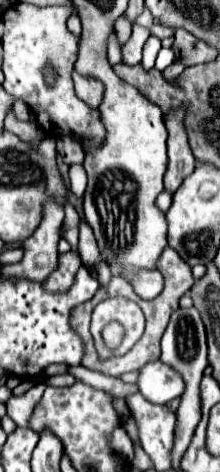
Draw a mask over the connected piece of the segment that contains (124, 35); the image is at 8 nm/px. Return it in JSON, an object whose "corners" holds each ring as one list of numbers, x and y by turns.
{"corners":[[121,17,119,23,115,23,115,35,117,35,119,45,123,45,125,41,129,41,129,37,131,37,131,23,125,21,125,17]]}

